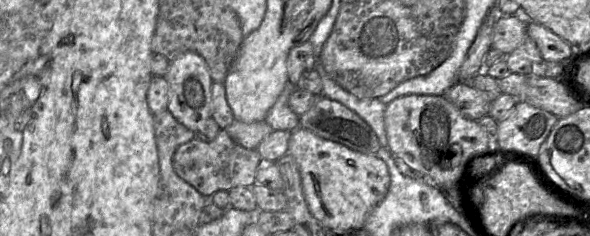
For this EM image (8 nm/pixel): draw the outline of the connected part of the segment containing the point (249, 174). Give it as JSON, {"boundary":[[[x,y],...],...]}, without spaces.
{"boundary":[[[220,130],[212,142],[203,142],[198,137],[179,146],[173,155],[173,169],[185,182],[193,186],[200,194],[211,197],[217,191],[229,191],[235,187],[252,187],[256,183],[256,171],[261,156],[256,149],[247,149],[236,143],[225,130]]]}

